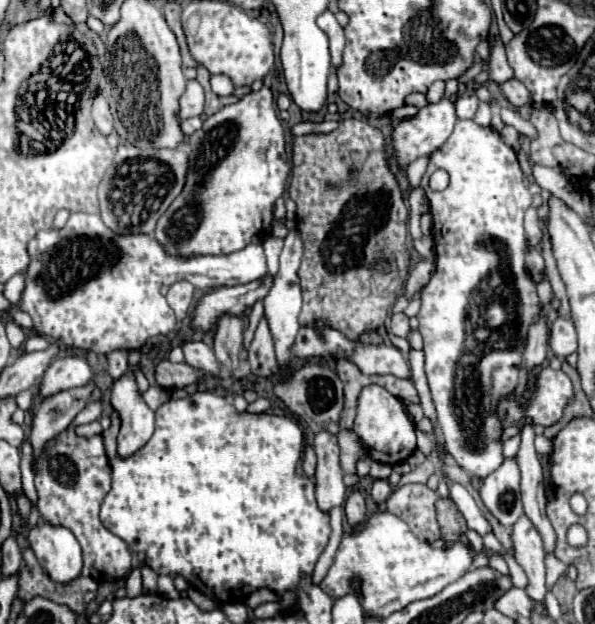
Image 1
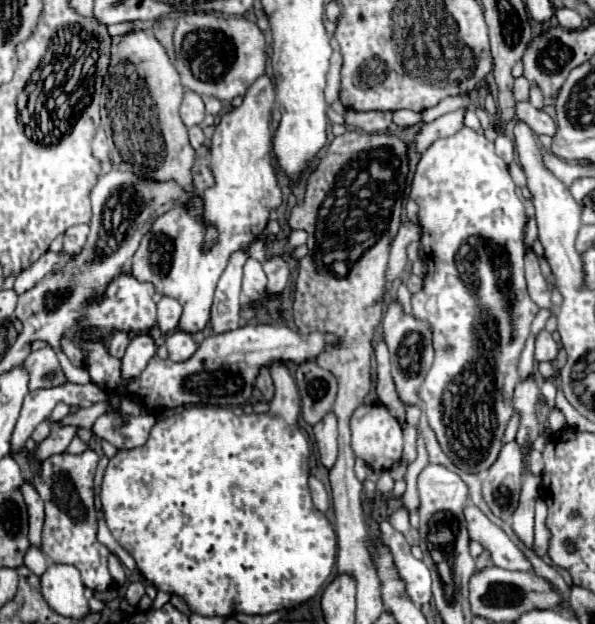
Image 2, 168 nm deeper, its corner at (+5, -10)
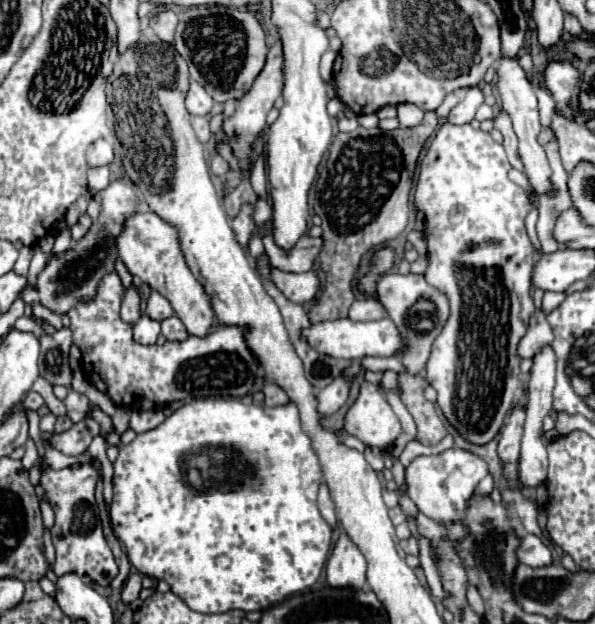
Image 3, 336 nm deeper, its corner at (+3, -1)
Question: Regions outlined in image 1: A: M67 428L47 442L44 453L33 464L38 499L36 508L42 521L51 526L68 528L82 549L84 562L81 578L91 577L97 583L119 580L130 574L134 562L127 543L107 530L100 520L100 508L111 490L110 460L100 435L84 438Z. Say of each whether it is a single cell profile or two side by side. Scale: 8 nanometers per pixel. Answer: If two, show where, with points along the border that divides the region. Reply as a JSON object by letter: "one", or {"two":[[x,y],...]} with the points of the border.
{"A":"one"}

